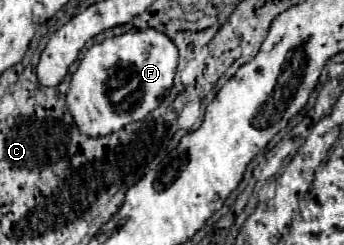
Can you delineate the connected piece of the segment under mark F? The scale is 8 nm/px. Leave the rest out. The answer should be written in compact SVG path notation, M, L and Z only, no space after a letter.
M153 28L130 30L93 44L81 58L67 90L67 110L81 134L99 138L119 132L123 126L153 112L173 86L177 48Z

